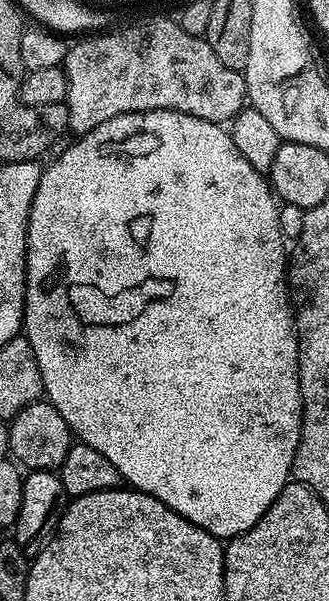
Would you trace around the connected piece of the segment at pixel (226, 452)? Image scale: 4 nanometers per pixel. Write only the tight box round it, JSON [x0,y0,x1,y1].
[22,110,302,538]

